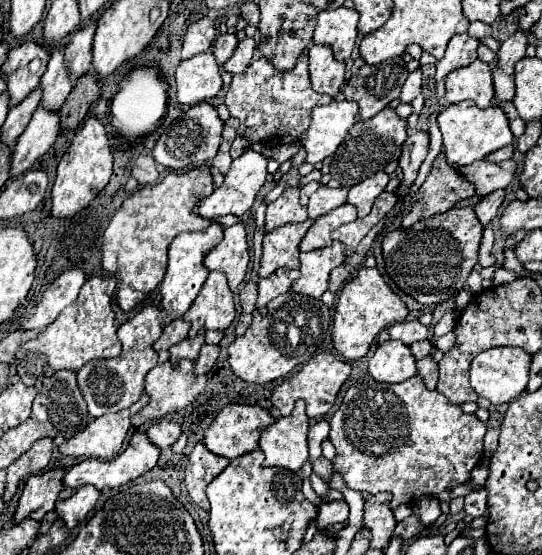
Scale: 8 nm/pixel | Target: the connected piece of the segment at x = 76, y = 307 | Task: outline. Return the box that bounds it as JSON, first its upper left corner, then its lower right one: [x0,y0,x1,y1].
[17,277,121,385]

